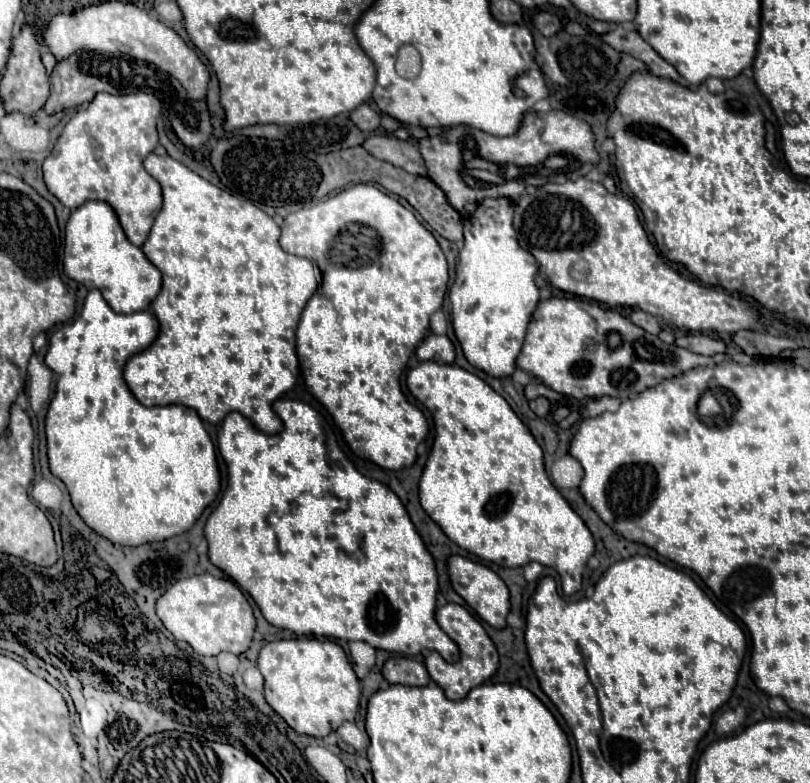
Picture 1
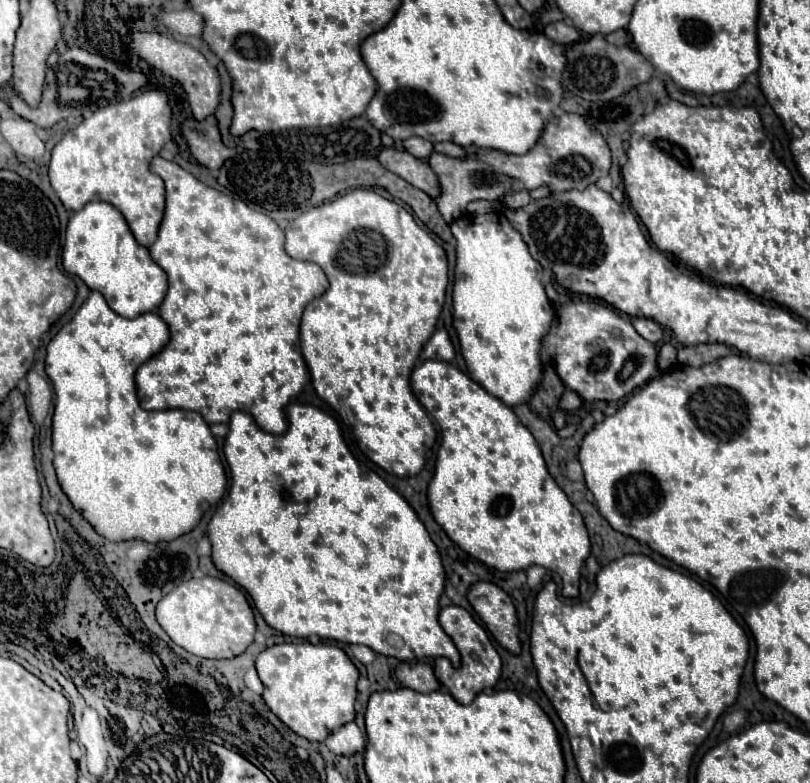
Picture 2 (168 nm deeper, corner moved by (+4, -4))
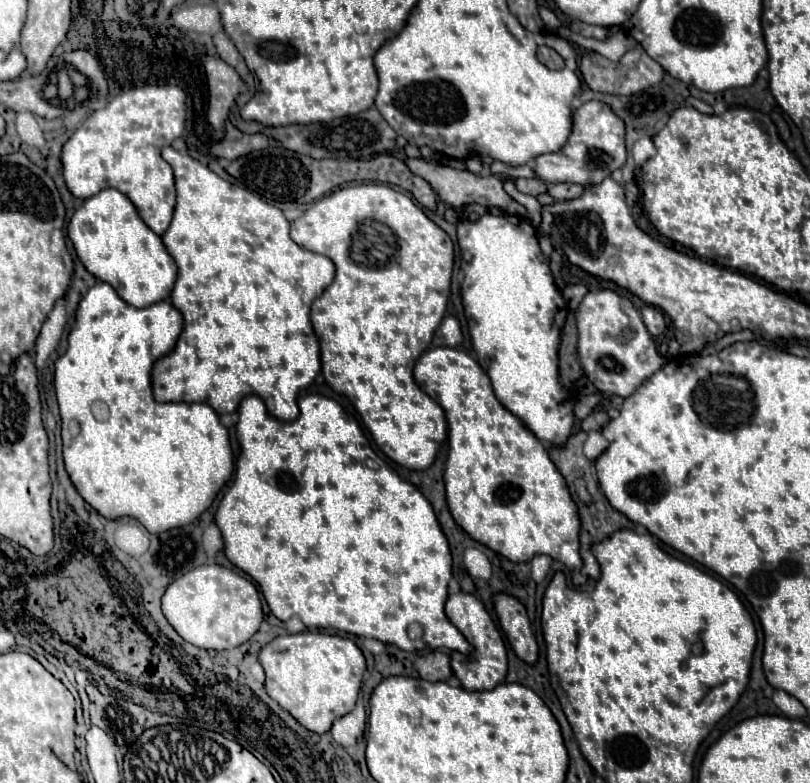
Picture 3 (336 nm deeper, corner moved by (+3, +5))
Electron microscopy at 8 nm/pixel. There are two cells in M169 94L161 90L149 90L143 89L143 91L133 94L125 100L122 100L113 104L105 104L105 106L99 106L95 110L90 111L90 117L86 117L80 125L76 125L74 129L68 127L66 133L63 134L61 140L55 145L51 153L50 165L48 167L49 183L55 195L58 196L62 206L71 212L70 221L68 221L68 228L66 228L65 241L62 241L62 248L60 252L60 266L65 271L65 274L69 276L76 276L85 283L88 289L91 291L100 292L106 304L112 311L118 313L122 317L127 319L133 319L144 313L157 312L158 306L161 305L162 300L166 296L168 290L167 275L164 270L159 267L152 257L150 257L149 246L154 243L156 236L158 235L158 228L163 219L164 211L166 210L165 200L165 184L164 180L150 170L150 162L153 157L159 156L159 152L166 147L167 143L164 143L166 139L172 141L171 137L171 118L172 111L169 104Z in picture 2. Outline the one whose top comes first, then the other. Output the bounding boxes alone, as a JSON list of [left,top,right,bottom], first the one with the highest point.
[[48,89,173,248],[60,201,168,319]]

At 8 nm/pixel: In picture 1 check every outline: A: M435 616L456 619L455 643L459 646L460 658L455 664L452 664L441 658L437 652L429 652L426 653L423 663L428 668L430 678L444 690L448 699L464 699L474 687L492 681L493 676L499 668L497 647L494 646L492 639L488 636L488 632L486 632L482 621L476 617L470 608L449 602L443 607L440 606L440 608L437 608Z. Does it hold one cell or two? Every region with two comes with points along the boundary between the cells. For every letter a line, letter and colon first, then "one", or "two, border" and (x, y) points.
A: one

